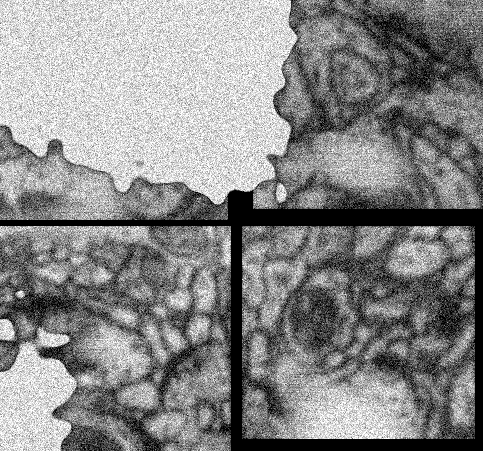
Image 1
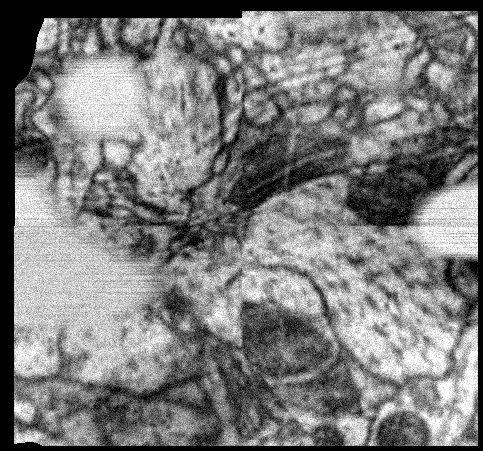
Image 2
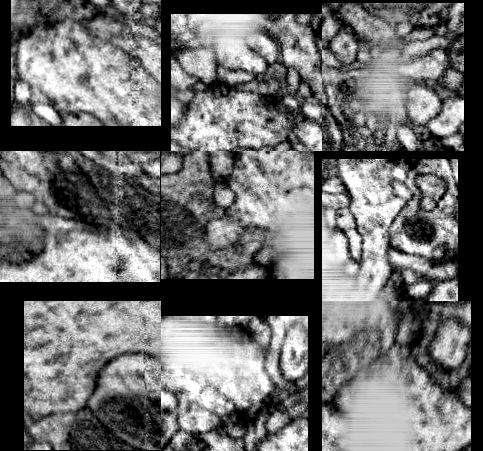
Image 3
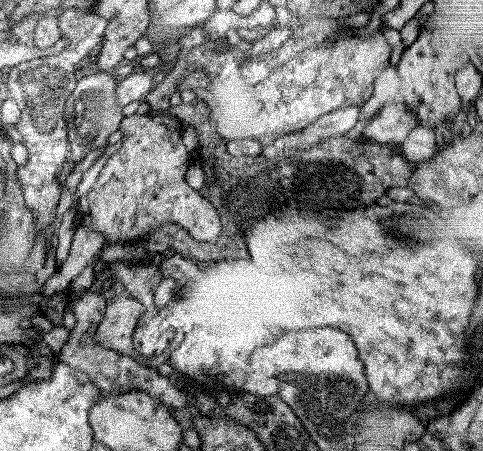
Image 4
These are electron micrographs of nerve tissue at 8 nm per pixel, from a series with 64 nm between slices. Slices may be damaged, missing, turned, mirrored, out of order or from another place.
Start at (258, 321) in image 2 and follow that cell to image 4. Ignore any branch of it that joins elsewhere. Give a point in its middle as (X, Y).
(313, 377)

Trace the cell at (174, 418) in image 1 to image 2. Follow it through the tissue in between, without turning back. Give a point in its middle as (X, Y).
(387, 107)

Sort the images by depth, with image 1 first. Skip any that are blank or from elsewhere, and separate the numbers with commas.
1, 4, 3, 2

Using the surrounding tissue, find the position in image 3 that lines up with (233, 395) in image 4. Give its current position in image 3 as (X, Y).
(220, 429)

